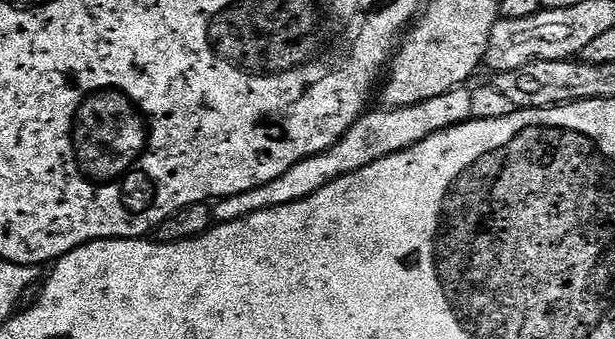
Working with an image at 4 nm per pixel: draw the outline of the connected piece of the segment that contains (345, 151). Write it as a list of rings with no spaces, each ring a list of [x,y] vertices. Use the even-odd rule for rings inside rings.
[[[467,85],[453,87],[453,91],[445,91],[445,95],[437,95],[437,99],[425,99],[425,103],[417,103],[409,107],[393,109],[390,107],[372,108],[364,111],[359,118],[345,131],[345,135],[323,153],[301,159],[285,175],[273,179],[273,183],[265,183],[265,187],[253,187],[253,191],[245,191],[241,195],[220,197],[214,202],[213,217],[216,222],[236,221],[254,213],[265,211],[269,207],[281,207],[285,203],[295,203],[313,195],[313,191],[321,191],[333,179],[346,173],[359,171],[385,155],[393,155],[416,145],[429,135],[447,129],[450,125],[459,125],[462,121],[472,120],[473,114],[467,110],[467,96],[472,90]]]

